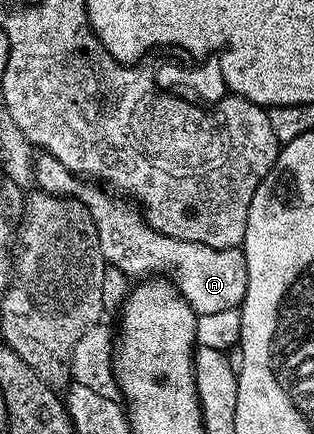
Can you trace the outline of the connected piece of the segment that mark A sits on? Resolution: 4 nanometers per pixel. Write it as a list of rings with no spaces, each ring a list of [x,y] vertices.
[[[117,196],[101,198],[101,210],[93,221],[99,232],[99,244],[110,267],[118,266],[132,280],[145,280],[170,266],[177,291],[199,314],[227,312],[240,307],[247,292],[247,264],[240,249],[216,250],[202,242],[184,242],[153,229],[136,209],[132,210]]]

